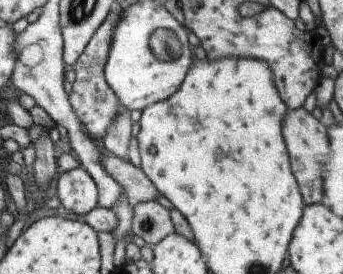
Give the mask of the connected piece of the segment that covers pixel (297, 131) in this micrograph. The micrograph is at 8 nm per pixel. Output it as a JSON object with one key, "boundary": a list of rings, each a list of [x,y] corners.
{"boundary":[[[302,107],[288,111],[288,115],[284,117],[284,125],[282,125],[282,137],[288,149],[288,157],[290,157],[290,169],[292,175],[298,183],[298,189],[302,193],[302,201],[304,205],[308,203],[318,203],[322,199],[322,179],[320,179],[320,165],[318,165],[318,151],[322,151],[320,147],[326,145],[326,131],[324,127],[312,117],[310,113],[302,110]]]}

